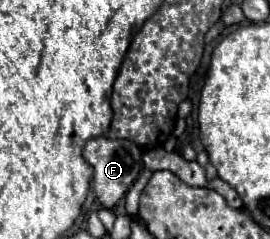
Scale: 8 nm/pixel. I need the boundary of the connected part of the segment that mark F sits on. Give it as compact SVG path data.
M105 136L93 138L83 148L83 158L93 166L93 190L103 208L113 208L133 186L141 172L141 150L127 140L109 140Z

